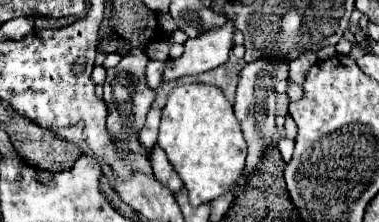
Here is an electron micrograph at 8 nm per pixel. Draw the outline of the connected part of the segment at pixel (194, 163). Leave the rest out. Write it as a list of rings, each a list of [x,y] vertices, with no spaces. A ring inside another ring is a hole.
[[[181,84],[169,94],[161,116],[157,146],[167,154],[183,180],[193,206],[225,194],[241,174],[247,156],[247,144],[233,114],[233,106],[219,88],[209,84]]]

